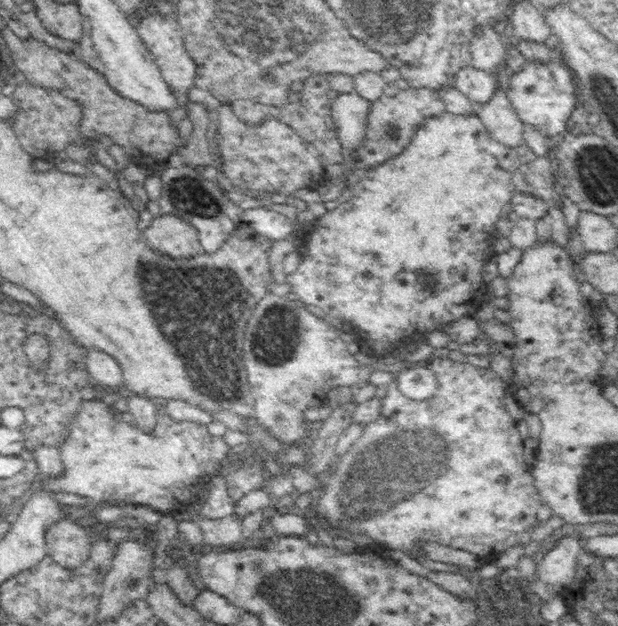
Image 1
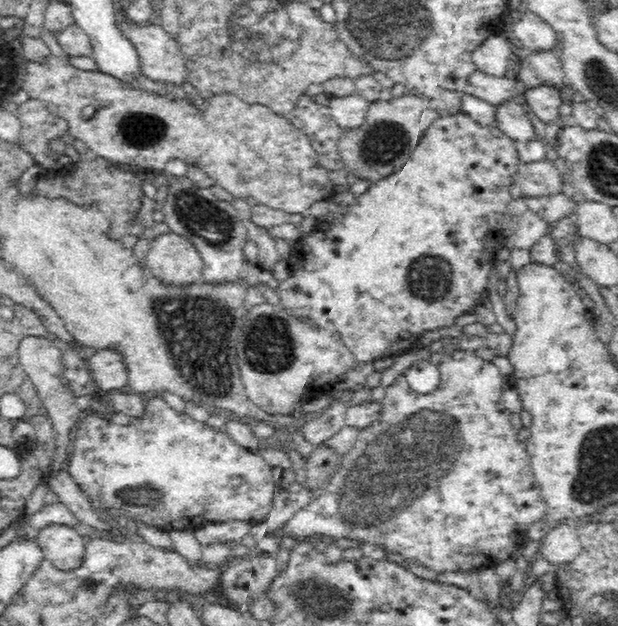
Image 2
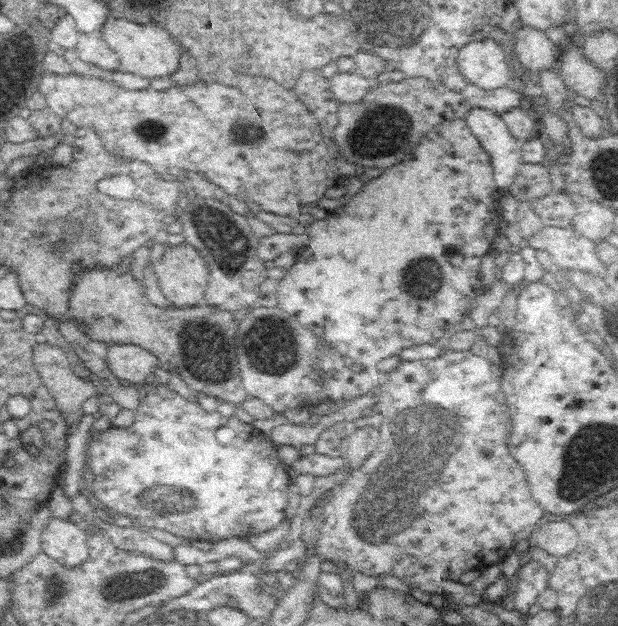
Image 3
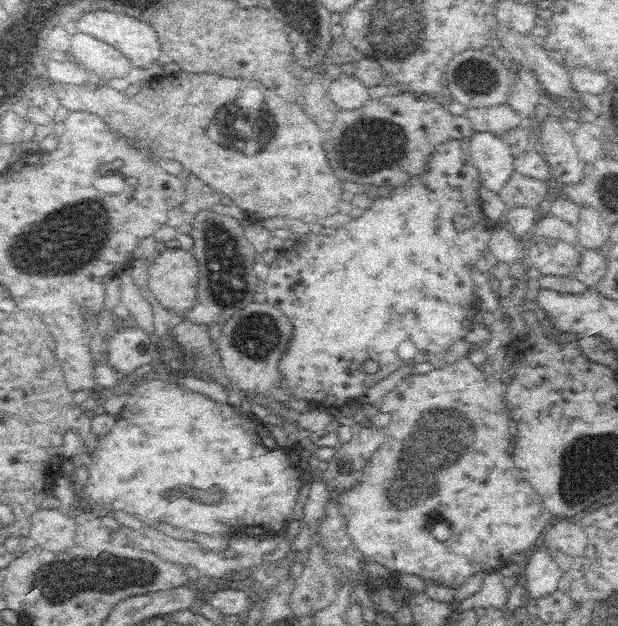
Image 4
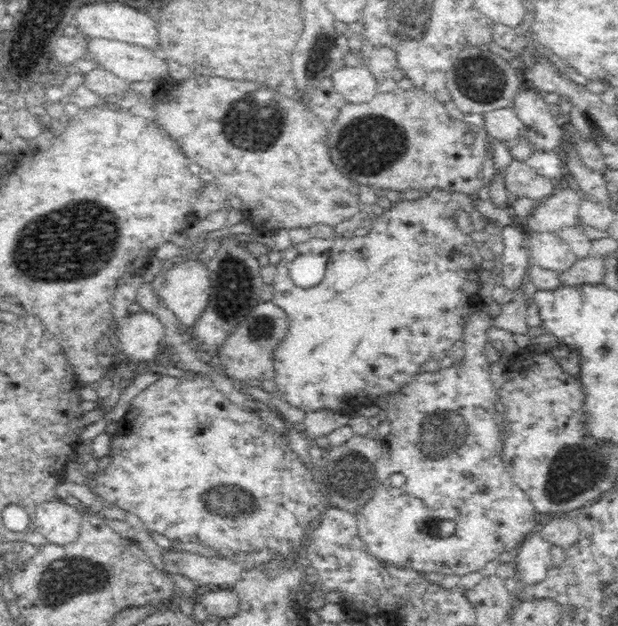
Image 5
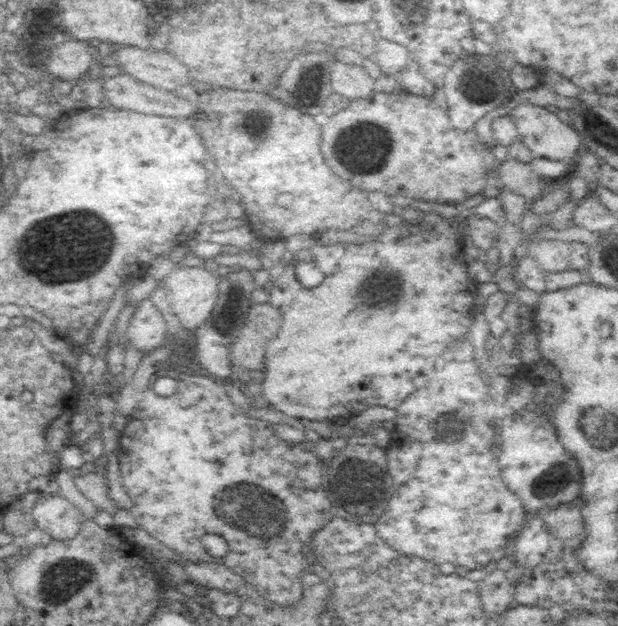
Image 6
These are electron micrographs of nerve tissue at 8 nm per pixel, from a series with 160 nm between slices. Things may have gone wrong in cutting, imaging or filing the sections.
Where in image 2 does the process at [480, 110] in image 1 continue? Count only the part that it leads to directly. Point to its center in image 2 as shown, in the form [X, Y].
[512, 122]

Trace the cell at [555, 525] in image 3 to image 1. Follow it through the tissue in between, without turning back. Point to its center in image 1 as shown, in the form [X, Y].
[558, 567]

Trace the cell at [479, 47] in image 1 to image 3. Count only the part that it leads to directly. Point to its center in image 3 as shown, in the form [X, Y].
[486, 64]

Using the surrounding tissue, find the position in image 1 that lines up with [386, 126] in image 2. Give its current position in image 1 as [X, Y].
[388, 119]

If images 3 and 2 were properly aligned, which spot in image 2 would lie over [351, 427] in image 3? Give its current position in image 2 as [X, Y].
[350, 411]

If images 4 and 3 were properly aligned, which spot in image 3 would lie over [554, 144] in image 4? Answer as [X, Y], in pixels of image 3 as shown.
[557, 132]

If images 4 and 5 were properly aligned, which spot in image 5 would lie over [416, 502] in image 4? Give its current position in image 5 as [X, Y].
[410, 505]

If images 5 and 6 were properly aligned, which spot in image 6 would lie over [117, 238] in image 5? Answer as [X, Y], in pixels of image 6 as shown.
[117, 238]

